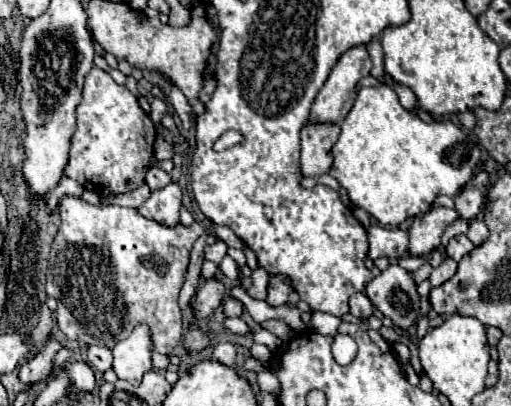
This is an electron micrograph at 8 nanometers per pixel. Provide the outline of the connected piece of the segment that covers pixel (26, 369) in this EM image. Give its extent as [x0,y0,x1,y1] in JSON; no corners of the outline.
[20,338,62,384]

